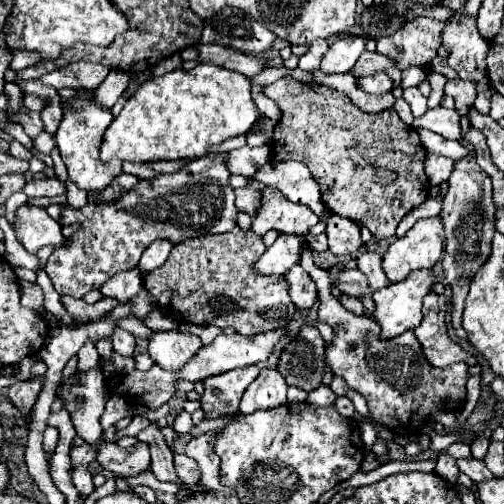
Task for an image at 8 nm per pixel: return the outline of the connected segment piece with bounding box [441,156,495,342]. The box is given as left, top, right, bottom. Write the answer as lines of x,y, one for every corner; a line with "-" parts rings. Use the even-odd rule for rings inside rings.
473,156
459,160
459,164
455,164
453,168
453,174
449,178
449,190
443,198
441,224
445,228
445,252
441,256
441,264
445,278
451,286
451,326
463,342
469,342
467,332
461,324
465,298
471,278
491,256
491,240
495,234
495,204
491,198
491,178
477,166

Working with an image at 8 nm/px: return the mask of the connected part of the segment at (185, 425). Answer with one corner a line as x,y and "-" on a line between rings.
182,411
180,414
178,414
173,428
176,432
185,434
188,433
193,426
194,424
192,424
191,414
187,411

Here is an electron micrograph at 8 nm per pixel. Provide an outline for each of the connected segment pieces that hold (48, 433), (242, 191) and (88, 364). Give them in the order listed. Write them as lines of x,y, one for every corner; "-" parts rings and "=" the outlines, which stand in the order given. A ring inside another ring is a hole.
47,426
45,428
45,432
43,432
43,448
45,448
45,452
53,452
55,450
55,446
57,446
57,440
59,440
59,434
57,434
57,428
51,428
51,426
=
237,188
235,190
235,206
237,210
249,214
249,216
255,216
261,208
261,190
255,190
255,188
=
85,342
83,348
77,352
77,358
79,358
79,368
81,370
89,370
93,366
97,366
97,360
99,360
99,354
95,350
95,344
93,342

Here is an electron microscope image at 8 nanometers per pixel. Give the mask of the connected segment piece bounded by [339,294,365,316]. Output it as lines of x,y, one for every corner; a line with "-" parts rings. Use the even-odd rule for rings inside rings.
342,294
339,297
339,300
347,310
353,312
355,315
357,316
364,315
365,308
357,298
346,294

